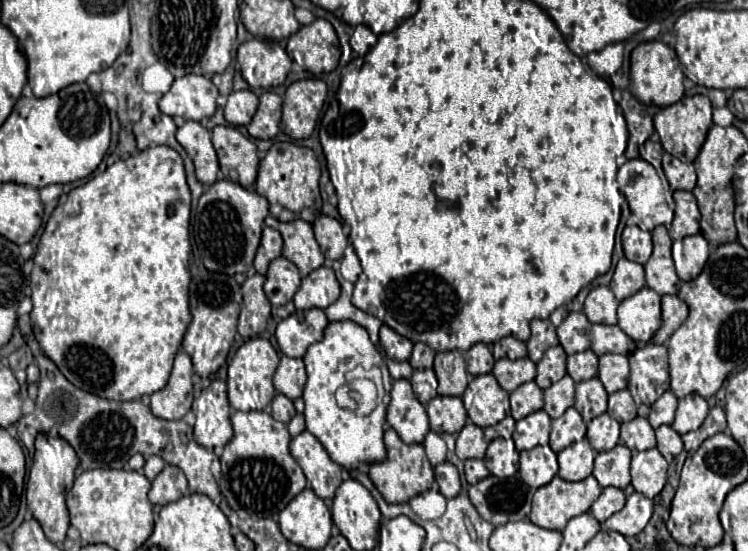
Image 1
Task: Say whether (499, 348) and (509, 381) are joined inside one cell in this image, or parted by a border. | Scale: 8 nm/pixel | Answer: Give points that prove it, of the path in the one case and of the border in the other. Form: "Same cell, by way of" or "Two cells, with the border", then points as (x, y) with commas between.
Two cells, with the border (496, 361), (501, 360), (501, 358), (509, 358), (509, 360), (518, 360), (521, 358), (528, 357)

